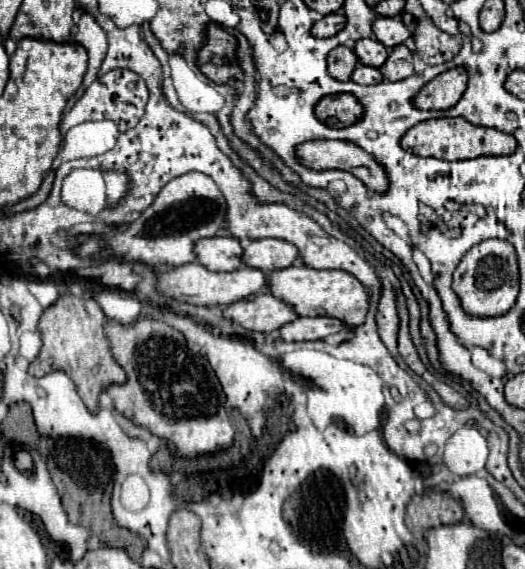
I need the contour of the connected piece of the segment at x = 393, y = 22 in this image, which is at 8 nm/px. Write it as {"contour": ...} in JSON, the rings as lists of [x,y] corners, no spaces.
{"contour":[[[378,17],[372,25],[372,31],[374,31],[376,39],[380,43],[384,43],[384,47],[388,47],[388,49],[402,45],[406,39],[412,37],[412,33],[408,31],[408,27],[404,25],[404,21],[400,17]]]}

